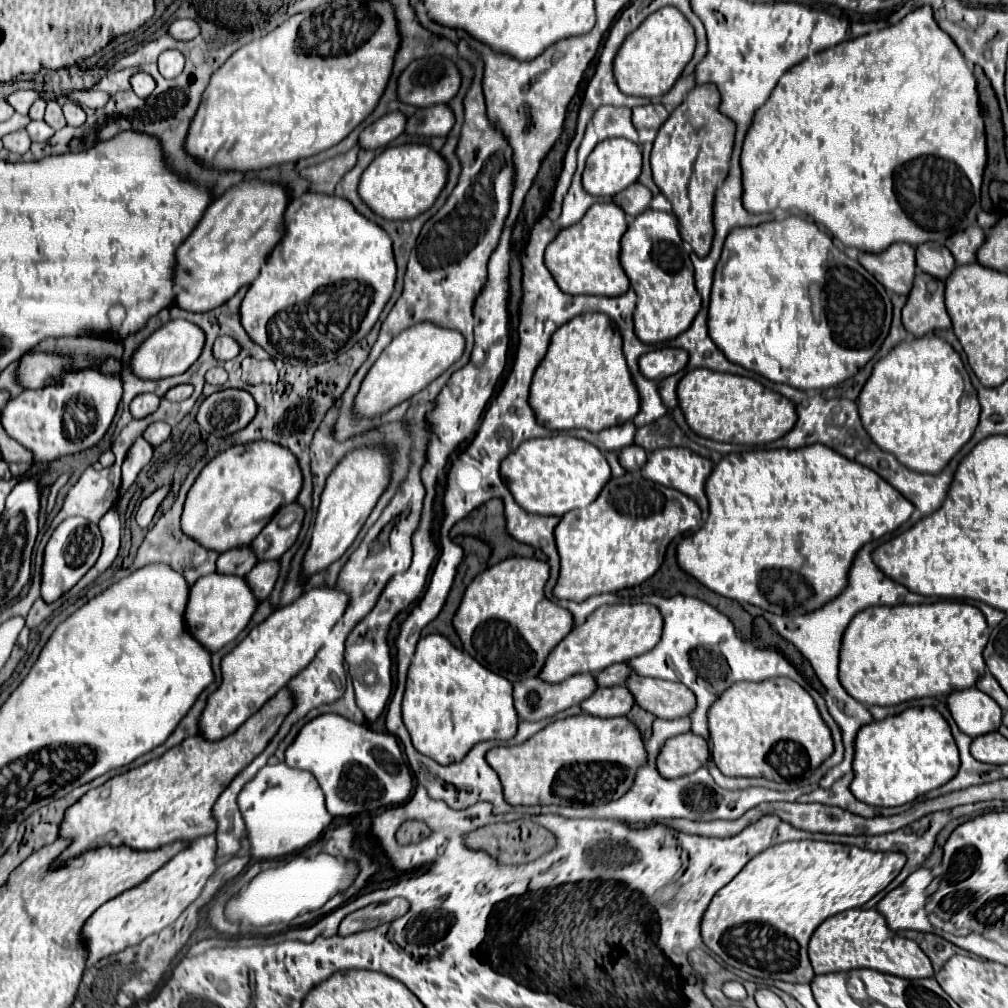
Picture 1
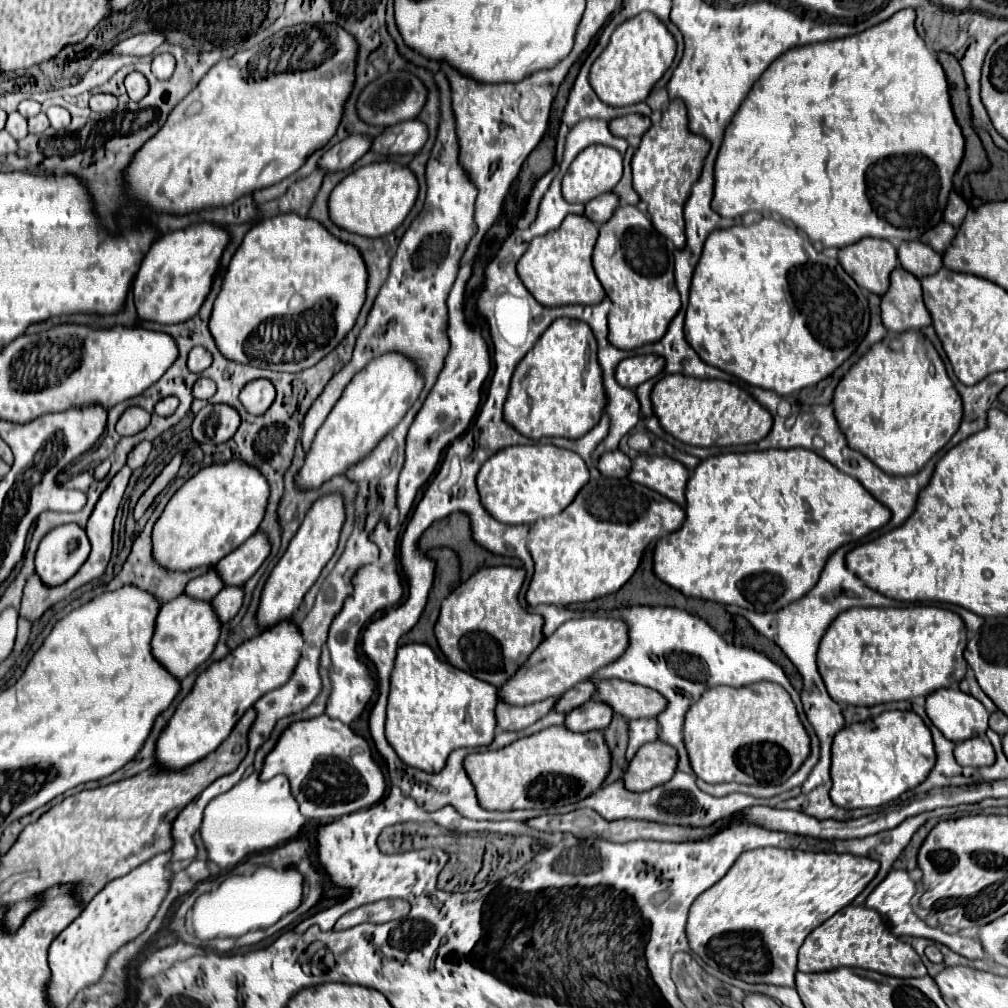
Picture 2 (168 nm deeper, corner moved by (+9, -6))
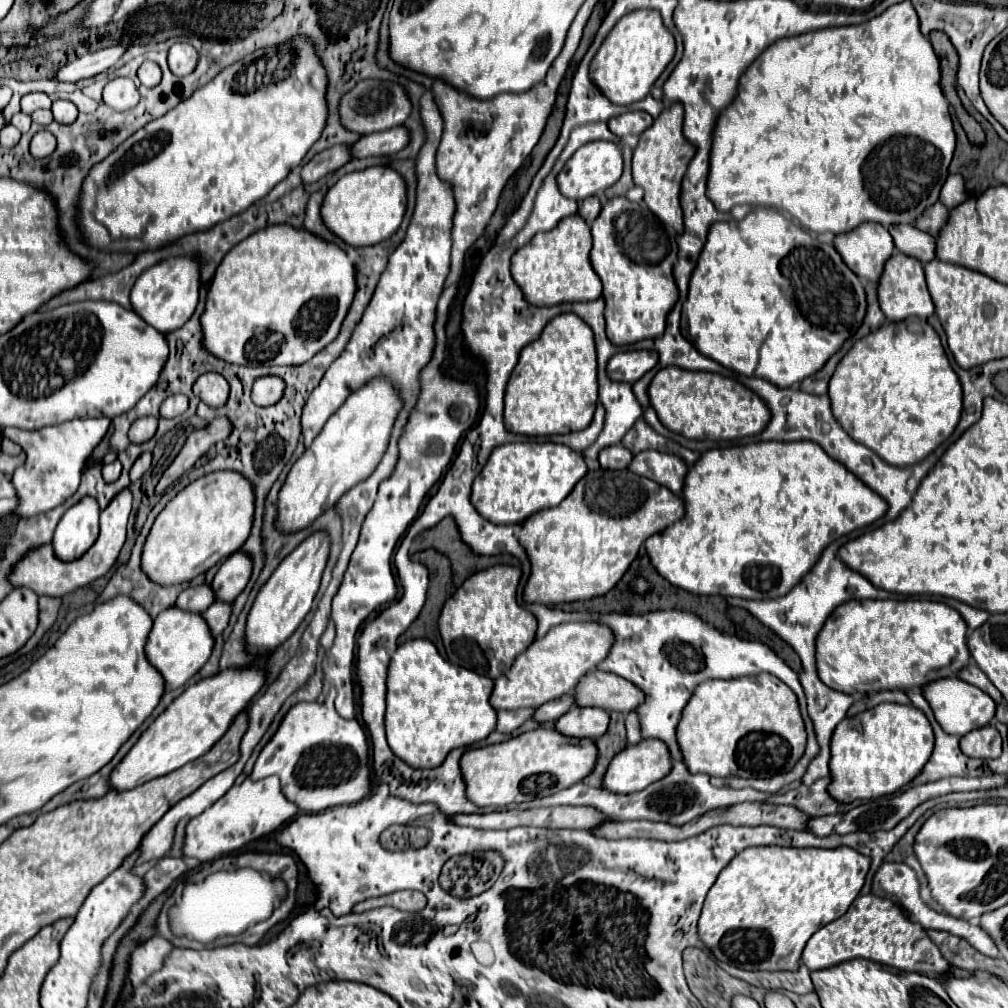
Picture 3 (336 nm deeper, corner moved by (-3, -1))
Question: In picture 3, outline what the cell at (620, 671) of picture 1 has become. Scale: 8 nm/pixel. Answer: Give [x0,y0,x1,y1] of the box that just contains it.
[533,695,573,723]

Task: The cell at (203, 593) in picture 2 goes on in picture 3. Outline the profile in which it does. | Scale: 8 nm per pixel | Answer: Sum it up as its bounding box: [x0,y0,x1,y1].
[175,585,215,613]

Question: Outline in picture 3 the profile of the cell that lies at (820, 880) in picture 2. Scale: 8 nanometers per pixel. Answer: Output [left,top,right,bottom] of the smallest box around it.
[699,847,871,971]

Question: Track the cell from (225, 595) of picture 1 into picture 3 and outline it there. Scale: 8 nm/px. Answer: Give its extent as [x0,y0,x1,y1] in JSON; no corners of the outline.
[145,607,213,691]

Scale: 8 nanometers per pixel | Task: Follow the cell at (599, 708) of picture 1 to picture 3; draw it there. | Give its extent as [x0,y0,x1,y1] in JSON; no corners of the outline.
[555,707,609,739]

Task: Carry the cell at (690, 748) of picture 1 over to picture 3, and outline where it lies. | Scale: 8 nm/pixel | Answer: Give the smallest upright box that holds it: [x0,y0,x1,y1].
[601,739,671,793]

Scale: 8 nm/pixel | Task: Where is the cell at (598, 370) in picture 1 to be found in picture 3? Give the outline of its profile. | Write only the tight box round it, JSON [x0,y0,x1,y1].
[505,313,597,435]

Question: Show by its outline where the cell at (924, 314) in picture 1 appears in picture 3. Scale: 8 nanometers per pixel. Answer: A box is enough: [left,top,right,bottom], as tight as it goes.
[877,251,935,321]

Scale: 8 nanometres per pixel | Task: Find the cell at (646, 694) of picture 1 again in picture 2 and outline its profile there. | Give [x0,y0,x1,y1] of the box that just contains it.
[597,680,667,720]

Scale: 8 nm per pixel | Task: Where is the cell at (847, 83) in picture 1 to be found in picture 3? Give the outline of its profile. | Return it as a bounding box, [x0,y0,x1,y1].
[707,1,955,235]

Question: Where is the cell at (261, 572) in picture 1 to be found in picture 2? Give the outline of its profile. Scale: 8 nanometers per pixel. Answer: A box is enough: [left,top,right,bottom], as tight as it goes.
[211,586,245,622]

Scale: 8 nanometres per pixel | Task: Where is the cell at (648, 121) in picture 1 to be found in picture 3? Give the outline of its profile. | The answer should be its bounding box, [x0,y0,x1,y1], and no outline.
[607,111,653,143]

